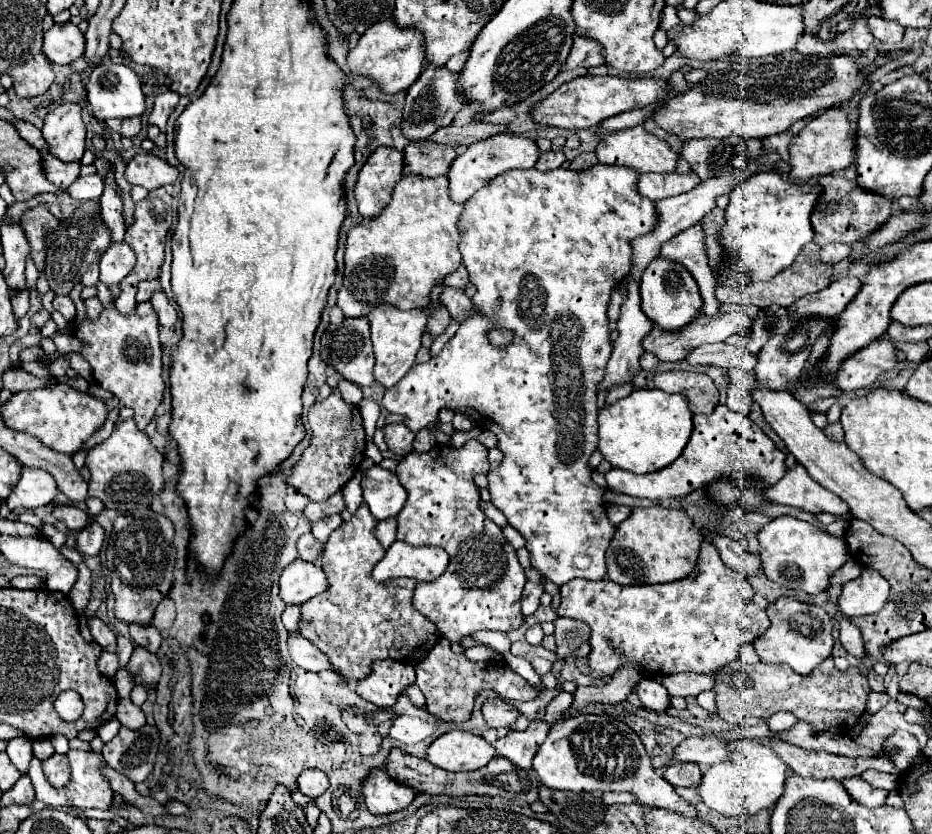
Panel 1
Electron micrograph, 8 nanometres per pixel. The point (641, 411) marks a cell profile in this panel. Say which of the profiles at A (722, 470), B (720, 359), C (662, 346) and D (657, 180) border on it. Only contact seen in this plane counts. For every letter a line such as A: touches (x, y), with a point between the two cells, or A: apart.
A: touches (667, 464)
B: apart
C: apart
D: apart

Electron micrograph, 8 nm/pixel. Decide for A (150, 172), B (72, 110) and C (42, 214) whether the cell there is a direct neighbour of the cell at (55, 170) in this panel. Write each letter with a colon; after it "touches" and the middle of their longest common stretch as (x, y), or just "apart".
A: apart
B: touches (60, 159)
C: apart

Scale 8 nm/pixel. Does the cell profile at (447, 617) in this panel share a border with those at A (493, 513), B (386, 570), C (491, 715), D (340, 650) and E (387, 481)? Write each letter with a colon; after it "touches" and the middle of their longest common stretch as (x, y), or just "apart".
A: touches (489, 517)
B: touches (429, 545)
C: apart
D: touches (421, 613)
E: touches (405, 491)

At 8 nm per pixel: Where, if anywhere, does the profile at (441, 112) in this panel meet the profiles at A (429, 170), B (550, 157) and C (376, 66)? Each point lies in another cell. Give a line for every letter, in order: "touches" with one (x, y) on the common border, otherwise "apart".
A: touches (419, 142)
B: apart
C: touches (416, 79)

